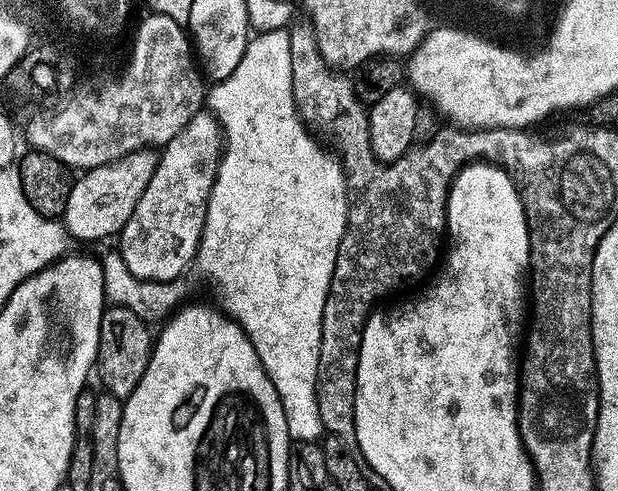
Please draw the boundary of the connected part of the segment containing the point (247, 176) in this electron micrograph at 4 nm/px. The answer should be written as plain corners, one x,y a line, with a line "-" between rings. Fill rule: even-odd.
280,28
256,33
248,41
242,61
231,71
231,76
216,81
208,89
207,108
223,129
223,151
192,267
197,268
199,279
209,283
217,299
216,307
249,335
255,354
259,354
279,394
279,402
283,402
290,437
297,442
320,441
323,429
315,398
315,378
319,370
323,306
327,302
339,242
347,226
349,199
340,159
317,145
314,133
298,114
293,101
288,31

